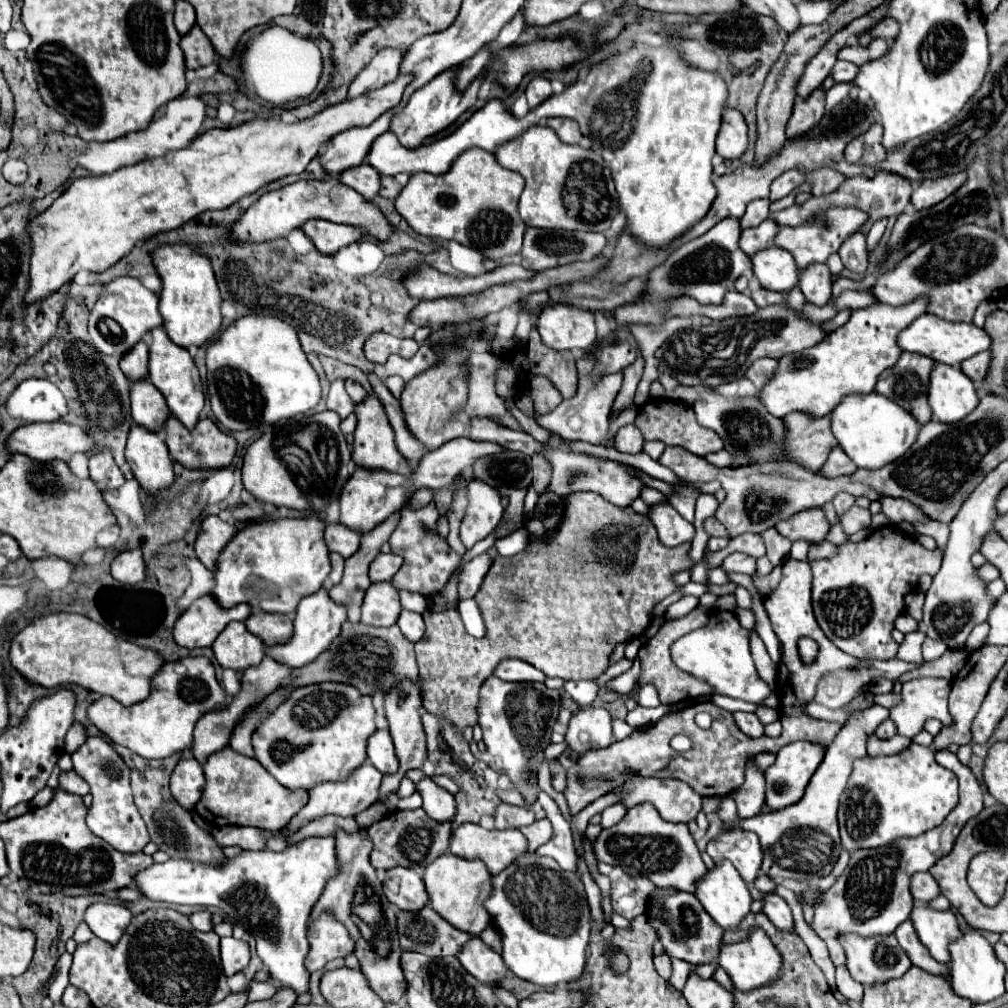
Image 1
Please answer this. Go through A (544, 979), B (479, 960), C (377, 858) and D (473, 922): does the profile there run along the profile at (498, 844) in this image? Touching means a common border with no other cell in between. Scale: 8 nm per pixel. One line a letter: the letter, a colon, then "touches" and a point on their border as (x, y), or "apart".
A: touches (510, 862)
B: apart
C: touches (449, 840)
D: touches (471, 859)

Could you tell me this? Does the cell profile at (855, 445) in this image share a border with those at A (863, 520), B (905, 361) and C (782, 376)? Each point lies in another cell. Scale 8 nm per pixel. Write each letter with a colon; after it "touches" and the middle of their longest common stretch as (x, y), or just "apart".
A: apart
B: touches (899, 406)
C: touches (849, 395)

